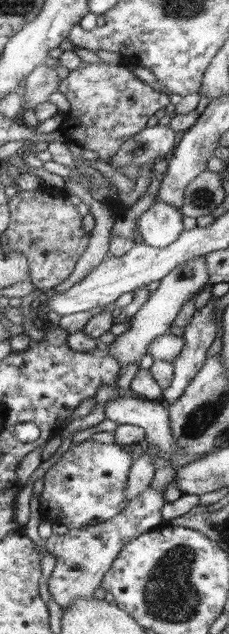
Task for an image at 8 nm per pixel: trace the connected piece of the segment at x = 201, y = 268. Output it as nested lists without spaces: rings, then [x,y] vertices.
[[[206,256],[193,257],[187,263],[175,267],[160,280],[159,287],[149,295],[141,310],[135,314],[135,318],[131,318],[130,328],[117,336],[109,345],[108,353],[118,360],[121,367],[132,363],[139,365],[141,357],[148,352],[153,340],[169,332],[171,323],[177,318],[182,306],[208,283],[210,280]]]

